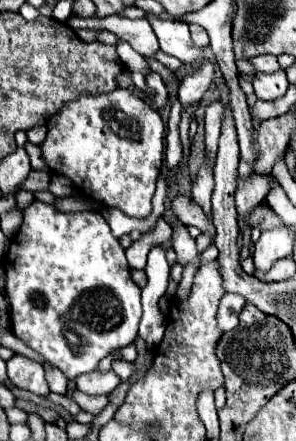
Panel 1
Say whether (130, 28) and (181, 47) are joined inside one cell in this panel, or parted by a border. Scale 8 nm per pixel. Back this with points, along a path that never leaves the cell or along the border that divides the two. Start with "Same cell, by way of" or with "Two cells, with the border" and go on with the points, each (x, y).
Two cells, with the border (146, 18), (147, 21), (151, 24), (152, 30), (155, 32), (156, 38), (158, 39), (160, 45), (160, 50)

